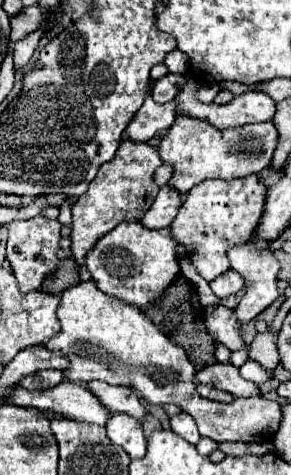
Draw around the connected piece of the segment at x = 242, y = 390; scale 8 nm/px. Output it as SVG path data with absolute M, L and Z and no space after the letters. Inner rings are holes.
M212 364L200 372L196 372L196 382L202 382L202 384L214 384L216 388L224 390L224 392L230 392L232 396L258 396L260 394L260 386L250 382L250 380L244 380L240 376L240 370L232 364Z

